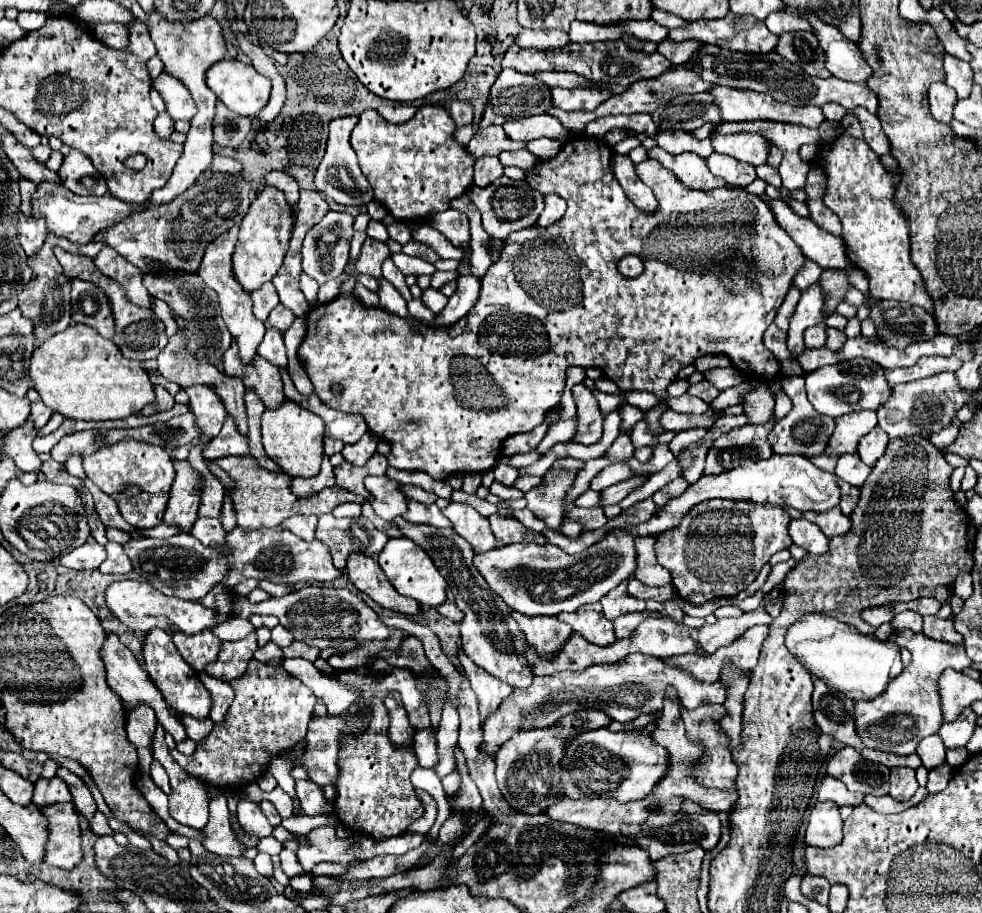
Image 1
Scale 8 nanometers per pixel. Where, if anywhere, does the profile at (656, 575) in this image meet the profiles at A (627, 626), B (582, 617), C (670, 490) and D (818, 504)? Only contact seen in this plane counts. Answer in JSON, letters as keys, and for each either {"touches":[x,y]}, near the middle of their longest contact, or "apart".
{"A":"apart","B":"apart","C":"apart","D":{"touches":[646,535]}}

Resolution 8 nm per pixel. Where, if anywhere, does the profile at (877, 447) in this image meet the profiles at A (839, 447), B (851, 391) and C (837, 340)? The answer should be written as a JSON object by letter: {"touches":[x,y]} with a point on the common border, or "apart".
{"A":{"touches":[864,435]},"B":"apart","C":"apart"}

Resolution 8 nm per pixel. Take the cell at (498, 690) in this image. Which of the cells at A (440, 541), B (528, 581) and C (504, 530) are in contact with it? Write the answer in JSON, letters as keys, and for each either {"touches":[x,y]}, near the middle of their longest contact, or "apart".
{"A":{"touches":[485,670]},"B":"apart","C":"apart"}

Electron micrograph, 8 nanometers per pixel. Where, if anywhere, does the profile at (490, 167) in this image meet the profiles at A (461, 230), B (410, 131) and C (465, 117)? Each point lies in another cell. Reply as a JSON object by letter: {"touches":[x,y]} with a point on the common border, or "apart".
{"A":"apart","B":{"touches":[473,172]},"C":"apart"}

